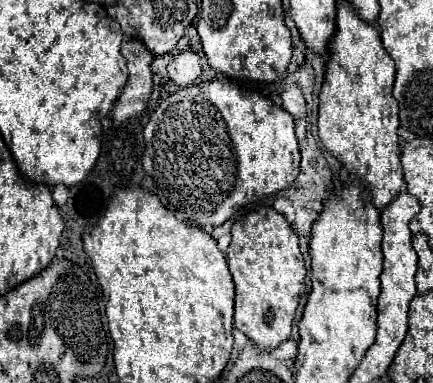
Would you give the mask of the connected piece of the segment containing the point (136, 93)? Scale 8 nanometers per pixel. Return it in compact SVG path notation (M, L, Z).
M128 40L122 46L122 54L128 62L128 82L122 90L122 94L116 100L114 118L116 120L128 120L136 114L142 114L146 110L148 98L152 94L152 54L146 50L146 46L140 40Z

